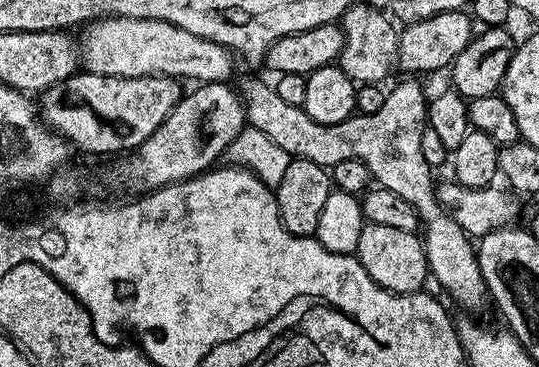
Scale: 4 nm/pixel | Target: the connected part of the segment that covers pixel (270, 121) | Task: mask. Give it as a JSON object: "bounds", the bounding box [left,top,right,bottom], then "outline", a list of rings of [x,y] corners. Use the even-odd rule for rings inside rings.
{"bounds":[240,78,488,306],"outline":[[[258,78],[243,80],[242,86],[240,85],[240,97],[242,105],[246,107],[247,123],[255,126],[260,132],[264,132],[264,136],[269,136],[278,147],[284,148],[284,152],[288,152],[291,158],[312,160],[312,164],[320,164],[327,168],[333,168],[336,164],[340,164],[340,160],[352,160],[353,158],[368,164],[373,181],[377,185],[404,196],[404,200],[408,200],[408,204],[412,204],[412,208],[416,208],[421,229],[424,231],[426,265],[428,270],[440,280],[445,293],[449,297],[454,297],[462,306],[478,306],[482,301],[487,301],[488,291],[480,272],[475,243],[472,241],[471,235],[462,231],[460,224],[456,224],[456,220],[449,218],[444,212],[444,208],[438,203],[435,171],[428,164],[428,160],[424,160],[424,151],[420,145],[420,139],[424,137],[424,132],[428,129],[428,94],[422,91],[422,86],[418,83],[421,81],[406,81],[410,82],[400,83],[379,104],[375,114],[355,112],[350,115],[348,120],[344,120],[340,124],[316,124],[316,120],[312,120],[312,116],[308,116],[308,112],[301,106],[287,104],[280,97],[280,92],[276,92],[269,81],[261,82]]]}

